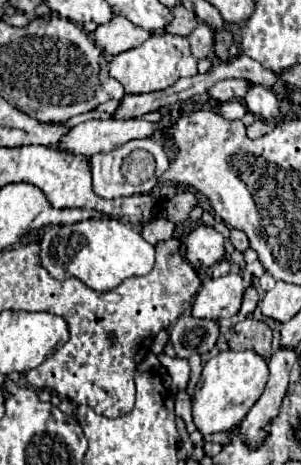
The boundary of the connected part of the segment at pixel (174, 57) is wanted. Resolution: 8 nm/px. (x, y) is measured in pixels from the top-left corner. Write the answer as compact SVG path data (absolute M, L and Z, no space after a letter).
M153 34L141 46L113 56L109 74L123 84L125 94L147 94L155 90L165 90L183 76L195 76L197 58L193 58L187 38L171 36L171 34Z

